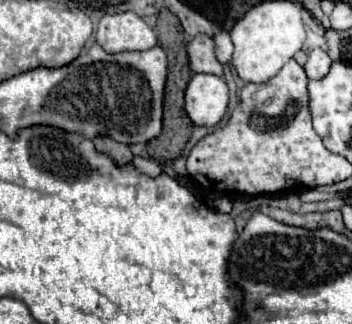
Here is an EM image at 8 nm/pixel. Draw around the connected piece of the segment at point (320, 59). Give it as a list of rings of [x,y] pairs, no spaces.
[[[312,49],[308,53],[308,61],[306,61],[304,69],[306,69],[306,75],[310,79],[320,79],[330,71],[330,65],[332,65],[332,59],[326,55],[326,51]]]

